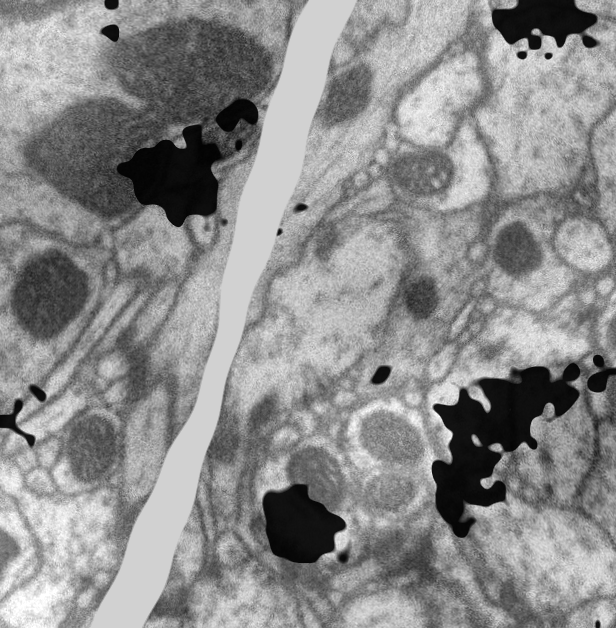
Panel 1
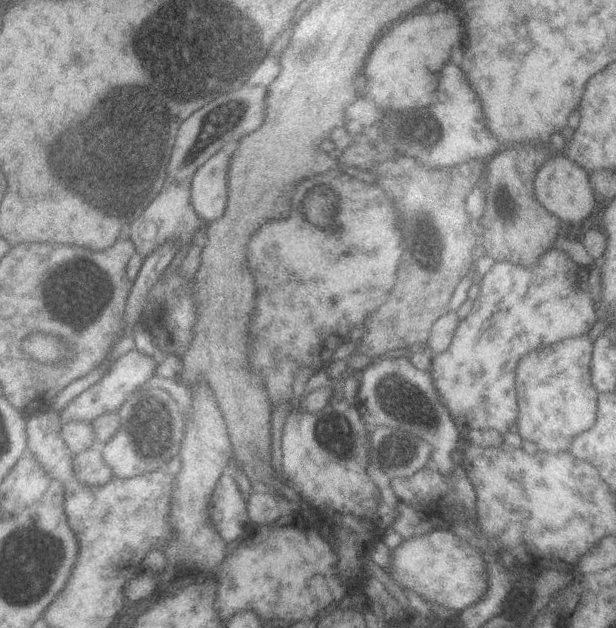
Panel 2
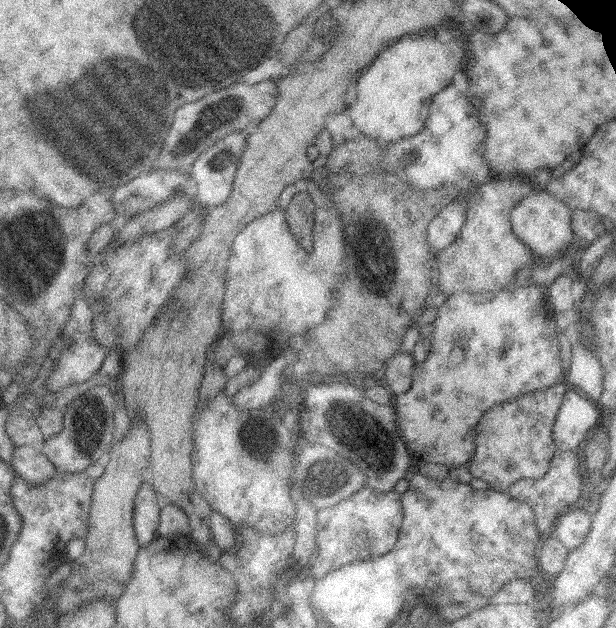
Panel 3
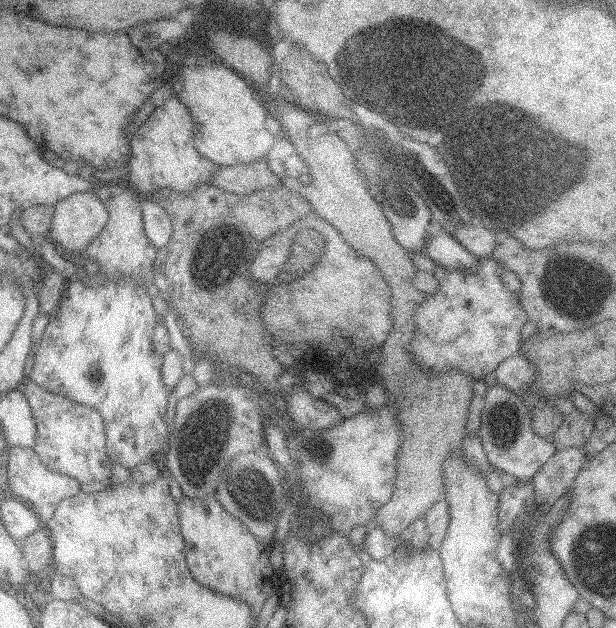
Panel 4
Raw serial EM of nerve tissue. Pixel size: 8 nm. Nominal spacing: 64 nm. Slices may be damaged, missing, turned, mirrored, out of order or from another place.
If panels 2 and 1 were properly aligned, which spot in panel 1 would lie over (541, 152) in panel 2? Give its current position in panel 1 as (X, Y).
(558, 202)

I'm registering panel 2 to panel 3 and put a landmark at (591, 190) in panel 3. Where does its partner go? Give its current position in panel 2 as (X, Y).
(598, 144)

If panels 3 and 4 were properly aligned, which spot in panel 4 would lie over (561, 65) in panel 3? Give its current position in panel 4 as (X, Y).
(64, 70)

